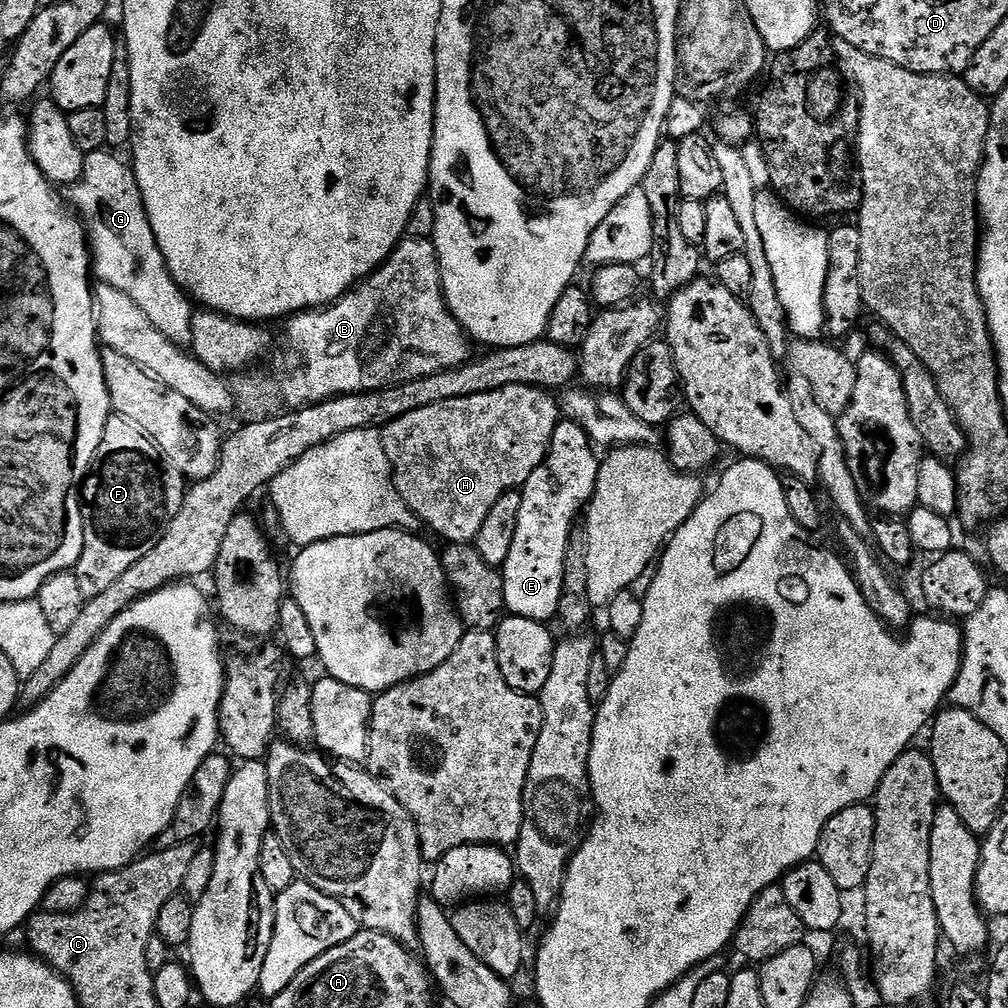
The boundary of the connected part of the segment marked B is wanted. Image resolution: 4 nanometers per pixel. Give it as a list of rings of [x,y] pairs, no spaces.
[[[431,239],[401,240],[391,256],[368,279],[361,280],[335,304],[319,310],[297,312],[287,321],[288,348],[296,359],[296,365],[289,372],[280,372],[269,380],[249,374],[237,376],[211,372],[195,356],[182,350],[181,345],[170,342],[166,334],[158,334],[150,318],[146,318],[146,314],[142,314],[136,303],[128,295],[122,294],[122,290],[114,290],[114,286],[102,283],[97,283],[94,288],[96,335],[104,348],[118,350],[118,354],[142,366],[146,374],[170,386],[170,390],[178,390],[182,398],[190,398],[190,402],[194,402],[194,406],[203,412],[217,417],[237,412],[241,416],[239,419],[244,422],[267,420],[269,416],[278,416],[285,410],[306,408],[309,404],[320,404],[336,396],[346,396],[349,392],[373,392],[379,388],[388,388],[391,384],[414,382],[414,378],[426,378],[435,372],[462,366],[473,359],[473,345],[468,333],[446,306],[439,271],[438,254]]]

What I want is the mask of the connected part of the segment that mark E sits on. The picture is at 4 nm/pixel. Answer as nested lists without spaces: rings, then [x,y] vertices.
[[[561,419],[557,424],[552,441],[548,447],[546,458],[530,474],[520,492],[522,510],[518,510],[518,530],[514,530],[514,543],[510,546],[510,558],[506,558],[502,575],[504,577],[504,606],[511,615],[530,618],[541,622],[551,621],[558,613],[558,602],[562,598],[562,574],[566,562],[566,550],[572,537],[572,529],[577,527],[576,515],[583,513],[588,501],[594,494],[594,486],[598,482],[600,460],[596,456],[597,449],[582,430],[572,420]]]

